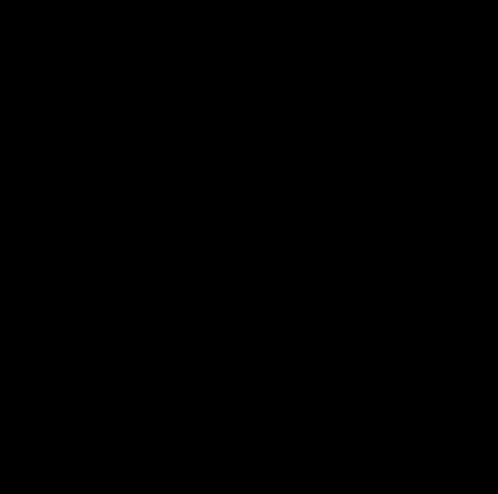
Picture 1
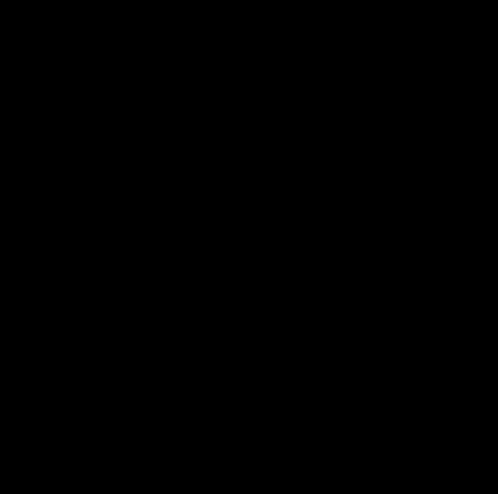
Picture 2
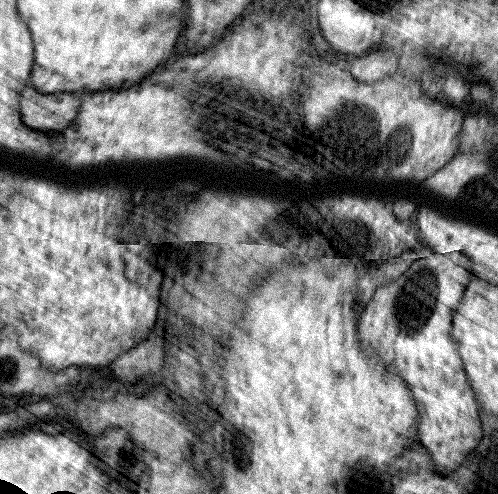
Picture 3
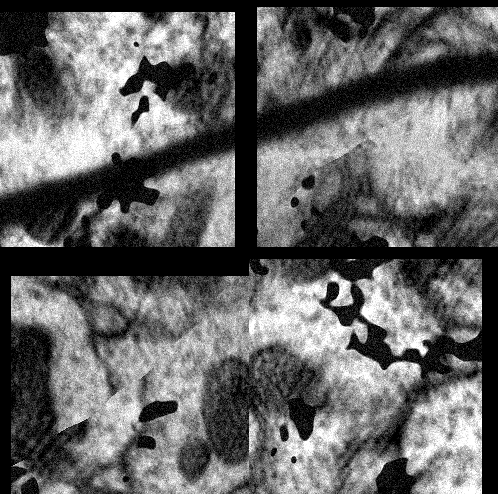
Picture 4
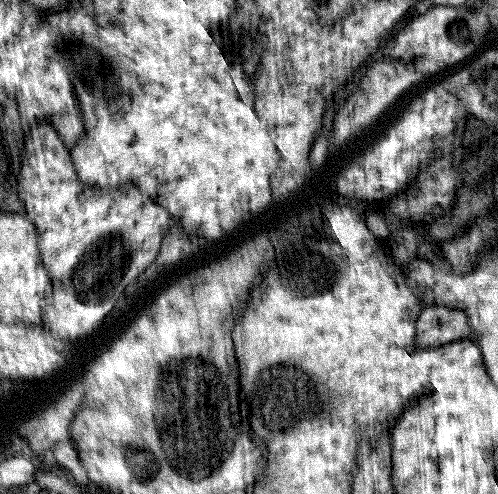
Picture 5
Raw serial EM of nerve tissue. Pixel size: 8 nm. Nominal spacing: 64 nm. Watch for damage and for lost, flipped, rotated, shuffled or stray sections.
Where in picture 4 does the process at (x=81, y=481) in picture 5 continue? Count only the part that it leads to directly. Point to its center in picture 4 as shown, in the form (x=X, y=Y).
(x=113, y=481)

